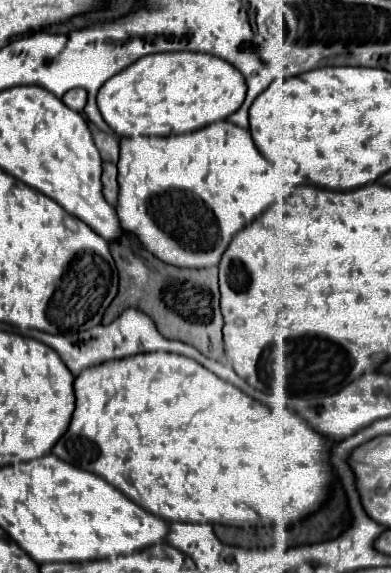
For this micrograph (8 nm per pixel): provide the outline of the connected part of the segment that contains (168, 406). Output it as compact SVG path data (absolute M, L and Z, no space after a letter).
M148 352L148 354L136 354L122 360L104 362L94 368L86 368L76 380L74 380L74 392L76 392L76 410L72 414L72 422L68 432L56 442L52 448L52 454L56 454L60 460L74 464L82 470L88 470L92 474L102 476L106 482L116 486L122 494L126 494L132 502L146 508L148 512L168 520L168 522L196 522L196 524L222 524L222 526L250 526L258 524L264 526L266 522L276 526L276 530L286 530L310 514L316 514L332 492L332 482L336 478L334 468L330 466L330 446L334 442L322 434L318 434L306 420L294 412L294 410L272 410L266 404L250 398L240 388L228 384L226 380L218 378L204 366L200 366L196 360L190 360L180 354L172 352Z

